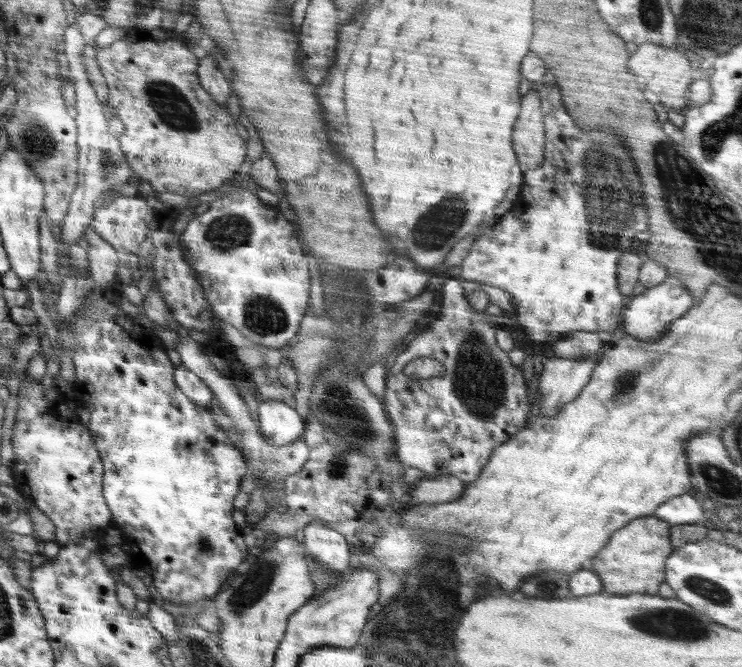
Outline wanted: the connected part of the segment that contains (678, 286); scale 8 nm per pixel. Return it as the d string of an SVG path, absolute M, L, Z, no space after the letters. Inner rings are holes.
M668 275L662 283L647 288L642 294L627 299L625 309L622 312L622 323L618 334L634 336L642 341L654 341L660 339L662 333L668 329L672 321L679 319L680 315L694 305L690 289L684 285L680 277Z

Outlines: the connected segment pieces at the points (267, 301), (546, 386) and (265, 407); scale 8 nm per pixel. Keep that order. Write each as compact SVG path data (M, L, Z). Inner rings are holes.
M247 187L224 193L221 198L207 204L202 214L194 217L180 235L184 260L192 266L196 280L202 283L206 300L214 316L232 324L244 338L256 345L280 348L288 345L298 333L300 323L308 310L310 298L310 267L308 257L302 253L300 241L294 234L294 225L278 206L263 203Z
M556 357L544 363L540 373L540 409L545 416L559 414L564 403L576 399L591 380L599 357L572 360Z
M264 400L258 406L259 428L276 446L301 439L306 428L306 421L283 401Z

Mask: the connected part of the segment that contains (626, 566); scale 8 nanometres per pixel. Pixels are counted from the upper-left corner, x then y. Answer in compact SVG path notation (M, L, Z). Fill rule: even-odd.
M652 514L635 518L612 534L604 550L590 561L592 570L602 581L601 590L614 595L656 595L666 576L666 560L673 551L668 535L670 528L670 523Z

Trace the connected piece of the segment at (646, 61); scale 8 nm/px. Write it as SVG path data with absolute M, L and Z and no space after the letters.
M652 43L637 45L638 49L629 56L628 69L637 76L643 88L656 102L660 102L669 111L679 109L683 111L692 102L687 97L688 86L697 78L696 72L692 72L692 66L684 54L680 54L674 48L664 48Z

